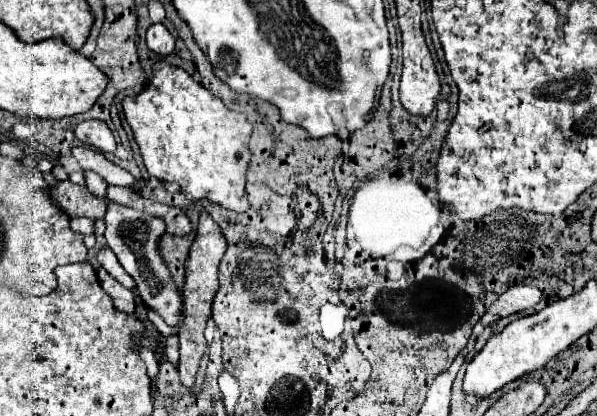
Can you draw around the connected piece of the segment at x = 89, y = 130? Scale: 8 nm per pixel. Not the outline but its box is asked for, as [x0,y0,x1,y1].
[74,120,116,152]

